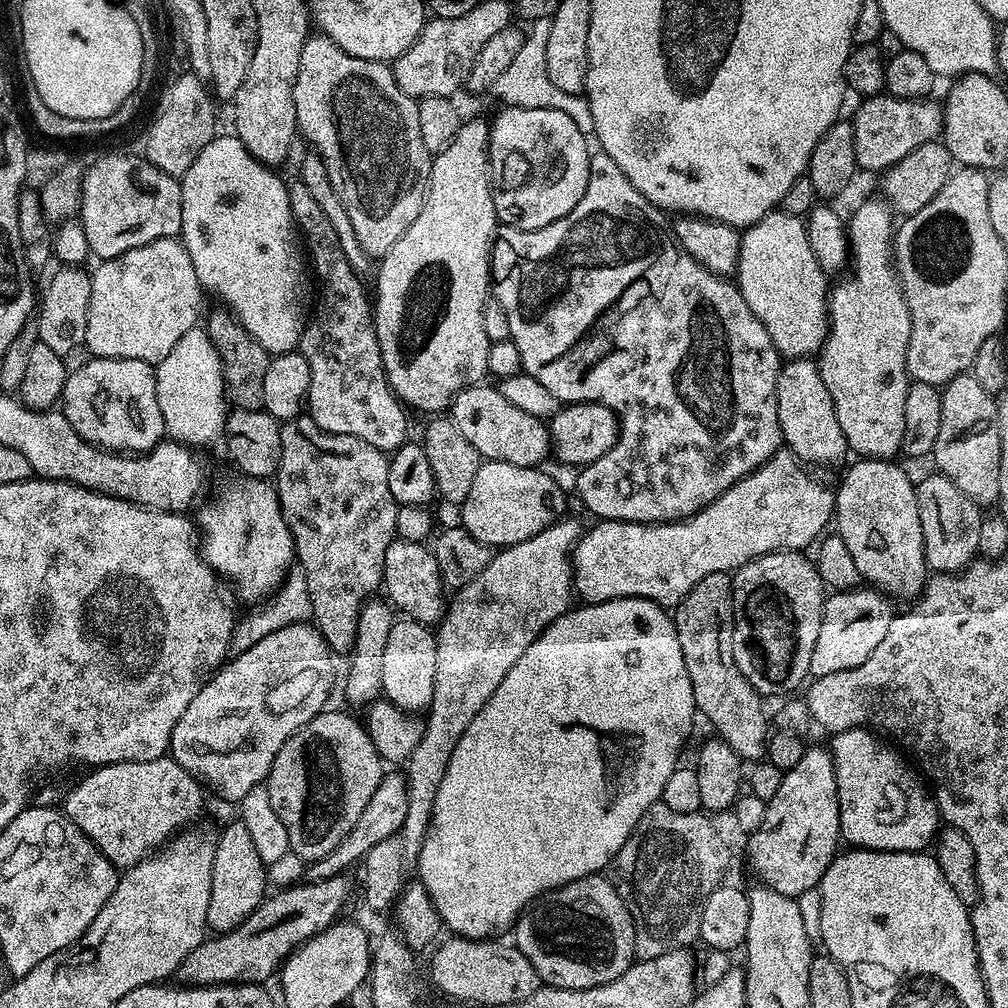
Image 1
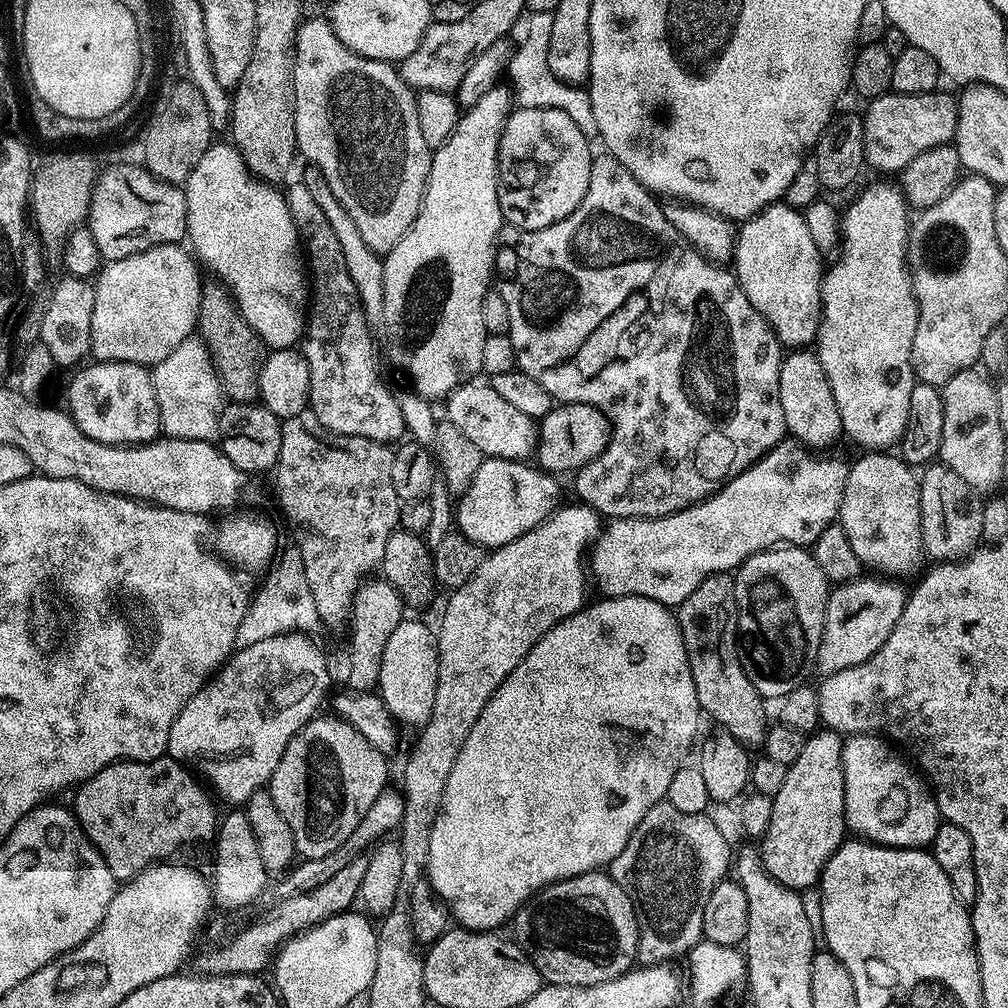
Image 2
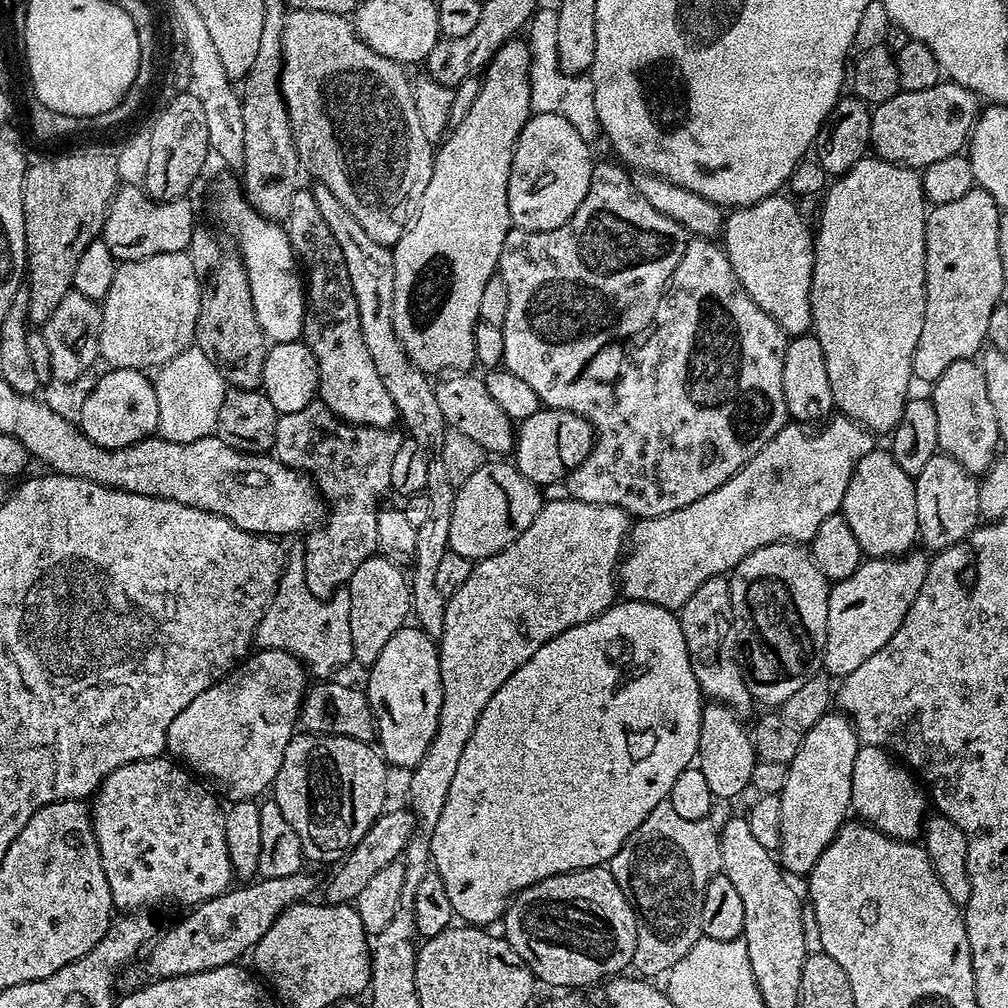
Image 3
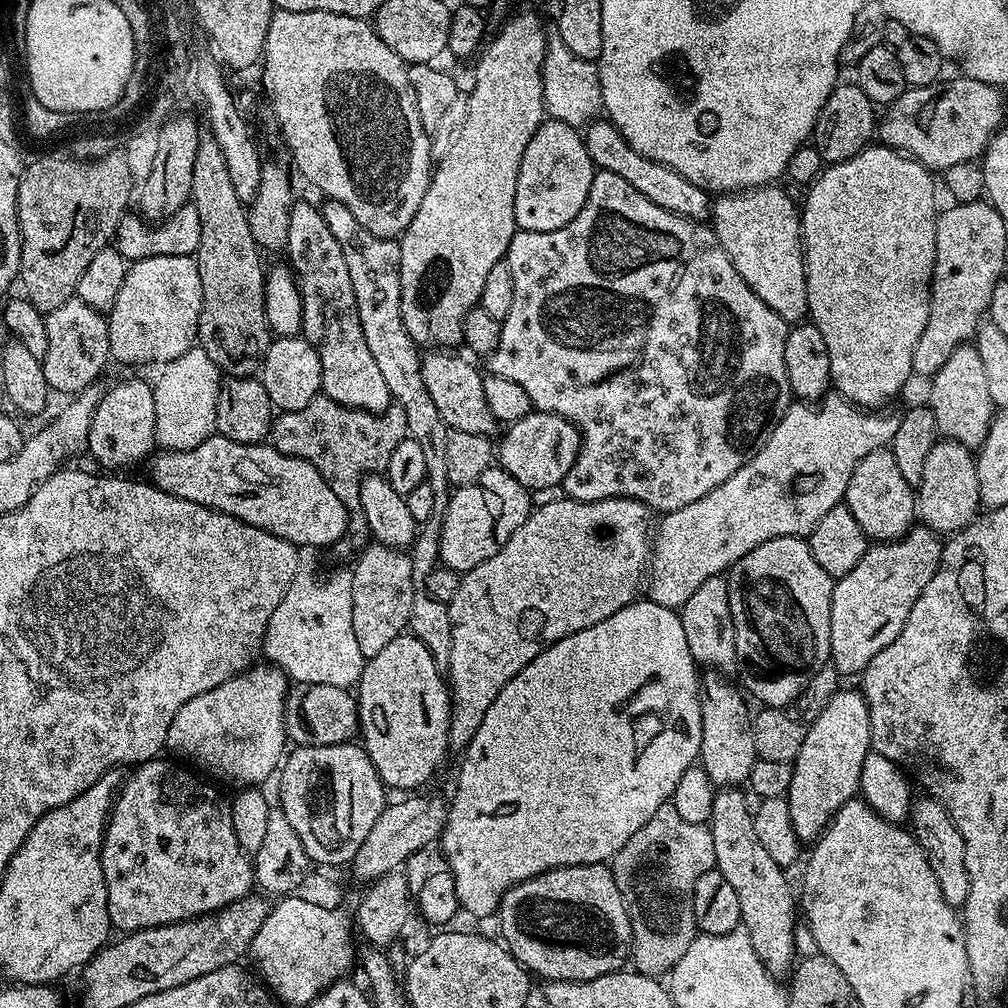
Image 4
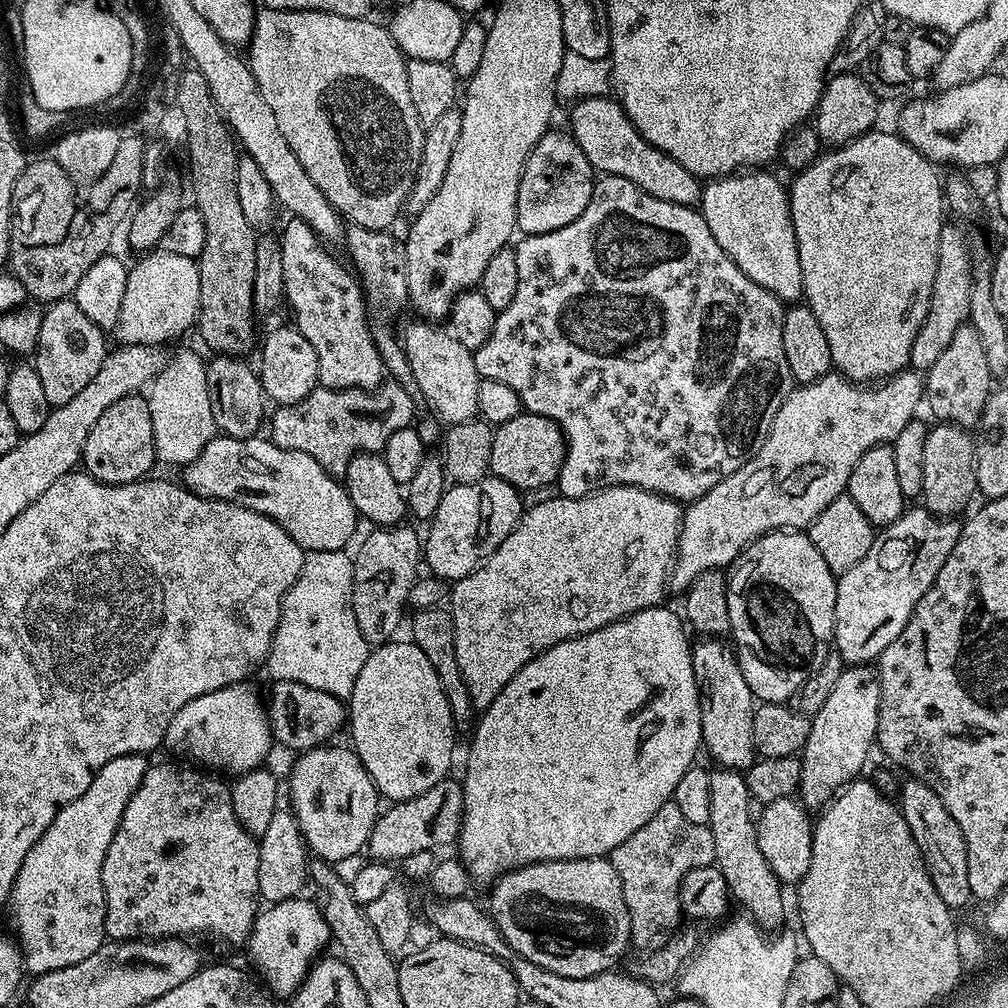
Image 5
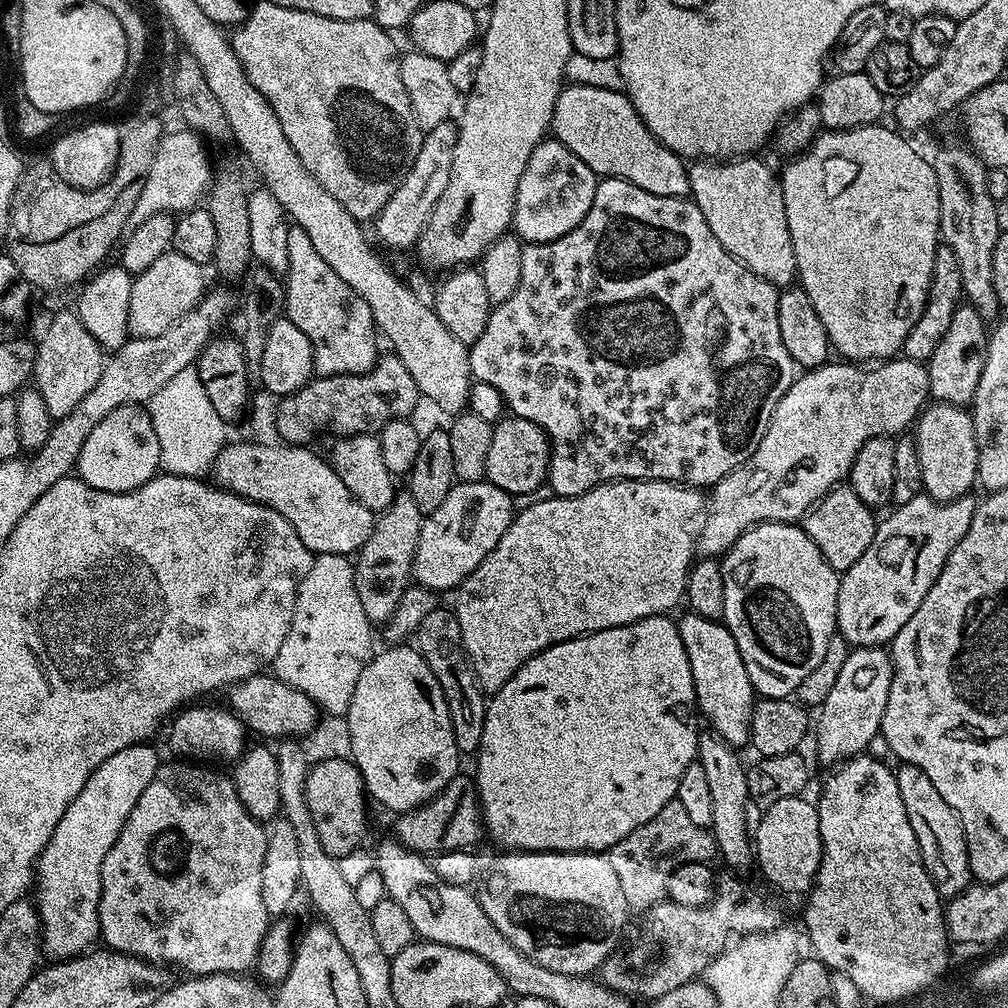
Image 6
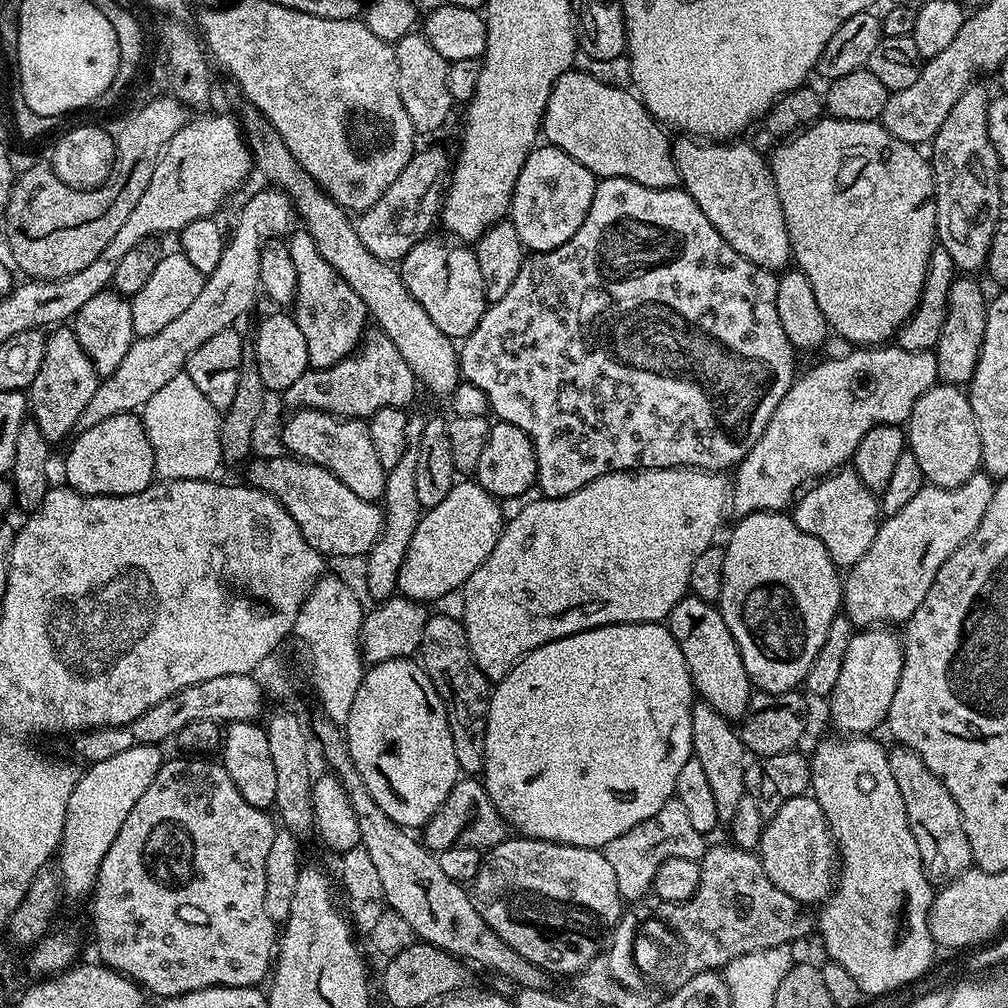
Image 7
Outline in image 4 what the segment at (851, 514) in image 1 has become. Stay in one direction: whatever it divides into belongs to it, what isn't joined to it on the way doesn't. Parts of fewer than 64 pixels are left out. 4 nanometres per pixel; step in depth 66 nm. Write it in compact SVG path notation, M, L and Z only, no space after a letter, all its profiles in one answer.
M881 450L866 454L858 466L854 466L854 474L850 478L850 486L846 486L843 503L848 505L850 514L868 533L872 542L887 542L901 539L910 525L917 519L917 493L910 490L906 478L900 476L898 462L892 460L891 451Z

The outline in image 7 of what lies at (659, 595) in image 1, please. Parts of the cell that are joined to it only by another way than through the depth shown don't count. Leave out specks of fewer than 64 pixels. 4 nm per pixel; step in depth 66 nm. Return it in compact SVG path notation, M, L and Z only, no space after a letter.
M856 346L848 351L852 352L824 360L805 376L793 379L762 438L734 469L736 481L730 484L733 513L749 516L751 512L787 509L809 482L845 467L870 430L903 425L914 410L914 402L937 383L935 351L915 352L895 346Z

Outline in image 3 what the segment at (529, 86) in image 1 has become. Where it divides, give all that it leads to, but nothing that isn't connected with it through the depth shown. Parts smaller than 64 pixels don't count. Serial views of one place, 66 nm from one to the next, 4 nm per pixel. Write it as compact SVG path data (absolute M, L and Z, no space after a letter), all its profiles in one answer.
M541 6L537 8L532 16L530 23L527 25L526 43L530 50L530 102L532 103L533 113L541 112L542 114L558 114L578 130L579 136L590 146L595 145L596 139L601 139L600 119L598 118L598 109L594 107L594 82L591 75L581 74L575 76L569 72L564 72L558 62L558 14L556 8L550 6Z

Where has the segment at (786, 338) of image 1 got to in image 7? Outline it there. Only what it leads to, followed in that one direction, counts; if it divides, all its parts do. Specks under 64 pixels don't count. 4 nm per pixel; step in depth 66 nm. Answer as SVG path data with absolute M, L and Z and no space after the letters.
M681 135L672 146L672 154L676 157L680 182L685 192L698 202L698 210L710 218L710 226L738 250L750 262L760 268L784 270L792 260L790 234L786 230L786 218L782 214L782 202L778 202L778 186L774 186L774 178L769 161L762 153L751 148L748 142L705 142L703 139Z

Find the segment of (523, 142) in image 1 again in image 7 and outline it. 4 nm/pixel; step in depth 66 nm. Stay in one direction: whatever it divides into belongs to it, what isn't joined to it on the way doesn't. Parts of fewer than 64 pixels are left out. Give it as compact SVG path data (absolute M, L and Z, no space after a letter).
M553 144L533 148L518 174L510 209L512 225L518 230L518 238L525 249L532 254L549 252L574 238L590 210L590 202L594 202L597 183L598 177L586 170L582 162L574 162L570 154L558 150Z

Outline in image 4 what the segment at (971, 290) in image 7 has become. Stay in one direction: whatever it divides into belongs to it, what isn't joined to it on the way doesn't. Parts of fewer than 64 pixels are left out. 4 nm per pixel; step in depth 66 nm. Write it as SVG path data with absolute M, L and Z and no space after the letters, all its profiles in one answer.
M971 343L954 350L954 354L942 362L942 370L932 375L930 384L932 389L928 392L926 404L936 419L937 433L958 441L969 450L978 450L986 442L994 415L994 405L986 383L986 366L982 366L978 350Z

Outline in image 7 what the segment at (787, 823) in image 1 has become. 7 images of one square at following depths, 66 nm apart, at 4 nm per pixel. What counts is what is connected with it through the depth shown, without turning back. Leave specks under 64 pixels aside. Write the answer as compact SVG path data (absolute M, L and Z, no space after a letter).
M873 626L857 631L848 639L846 658L838 673L828 708L832 711L832 724L840 734L872 734L876 727L888 719L890 702L894 702L894 690L898 690L898 678L902 678L904 646L899 635L884 626Z

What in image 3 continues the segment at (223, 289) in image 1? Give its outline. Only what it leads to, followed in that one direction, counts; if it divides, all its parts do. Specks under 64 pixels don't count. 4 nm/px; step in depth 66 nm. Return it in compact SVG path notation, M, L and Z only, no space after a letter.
M228 180L217 186L216 200L220 203L220 216L224 219L229 234L233 236L231 239L234 247L244 264L246 278L250 282L254 314L265 336L272 344L301 339L304 334L306 284L287 232L277 221L267 220L262 214L255 212L243 191L239 187L232 188Z

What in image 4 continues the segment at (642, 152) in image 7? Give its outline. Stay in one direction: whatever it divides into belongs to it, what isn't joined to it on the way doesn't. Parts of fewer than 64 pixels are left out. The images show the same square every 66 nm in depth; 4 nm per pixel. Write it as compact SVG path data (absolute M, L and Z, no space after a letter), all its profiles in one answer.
M600 118L587 125L583 138L597 169L626 178L626 182L630 182L630 186L634 186L638 194L646 194L646 198L650 198L654 206L662 206L662 210L670 210L675 216L685 216L693 222L704 222L711 217L713 197L706 190L694 186L694 182L689 182L687 178L682 178L682 174L670 170L670 166L638 154L634 146L630 146L626 138L622 138L611 120Z

